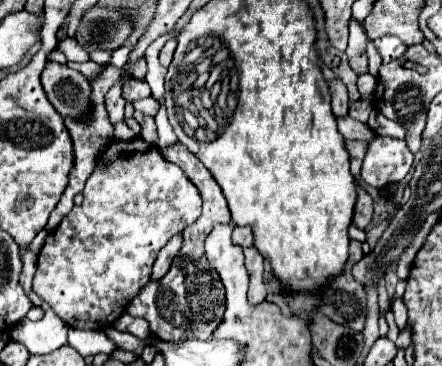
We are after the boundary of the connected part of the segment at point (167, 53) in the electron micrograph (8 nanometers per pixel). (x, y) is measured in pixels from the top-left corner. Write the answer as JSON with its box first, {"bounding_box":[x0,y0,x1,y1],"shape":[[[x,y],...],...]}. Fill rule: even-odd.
{"bounding_box":[159,38,177,66],"shape":[[[171,38],[165,46],[163,46],[163,50],[161,50],[161,54],[159,54],[159,60],[161,60],[161,66],[169,66],[171,64],[171,58],[173,58],[173,52],[175,52],[175,46],[177,46],[177,40],[175,38]]]}

